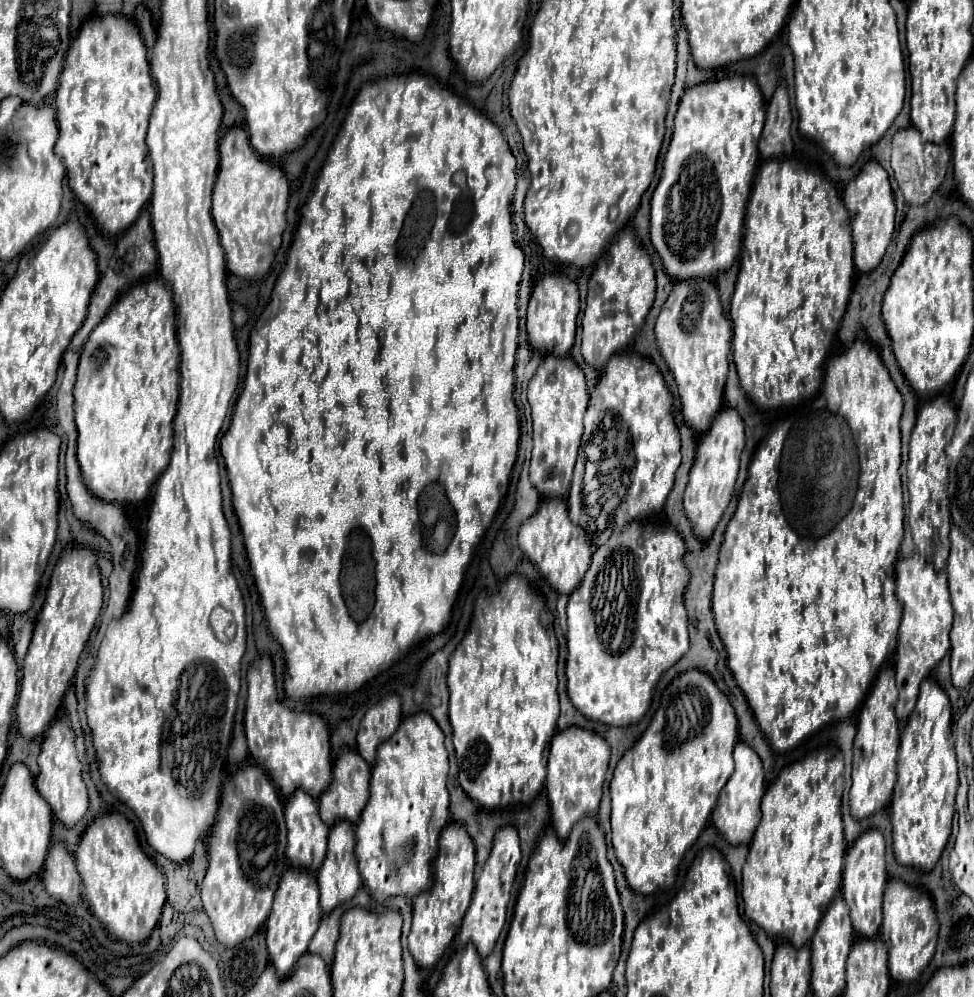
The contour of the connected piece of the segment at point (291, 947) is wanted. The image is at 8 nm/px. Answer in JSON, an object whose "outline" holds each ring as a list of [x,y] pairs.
{"outline":[[[288,870],[280,880],[278,892],[274,896],[274,906],[266,922],[266,944],[268,944],[270,960],[276,968],[276,974],[282,980],[292,974],[298,958],[306,954],[308,944],[316,934],[320,920],[322,920],[322,908],[320,908],[320,892],[316,878],[306,876],[306,872]]]}

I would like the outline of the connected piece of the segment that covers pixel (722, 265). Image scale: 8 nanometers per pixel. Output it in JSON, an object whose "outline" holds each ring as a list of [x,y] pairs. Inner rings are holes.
{"outline":[[[726,76],[684,92],[674,118],[674,136],[664,160],[662,178],[652,194],[650,236],[670,278],[714,278],[726,272],[740,254],[746,204],[758,168],[758,140],[764,128],[766,102],[754,78]]]}

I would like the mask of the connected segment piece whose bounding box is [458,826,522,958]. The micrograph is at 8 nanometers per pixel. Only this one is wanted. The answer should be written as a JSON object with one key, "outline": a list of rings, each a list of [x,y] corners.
{"outline":[[[506,826],[506,828],[498,830],[496,840],[494,840],[494,848],[490,852],[488,862],[482,868],[482,874],[480,874],[478,882],[476,882],[476,890],[474,890],[470,908],[464,916],[464,922],[462,922],[460,934],[458,934],[460,946],[466,946],[468,942],[472,942],[478,950],[480,958],[486,958],[494,950],[494,944],[496,944],[496,940],[500,936],[500,930],[506,922],[506,908],[508,908],[508,902],[510,902],[510,890],[512,890],[512,884],[514,884],[514,878],[516,878],[520,858],[522,858],[522,854],[520,854],[520,840],[518,840],[516,828]]]}

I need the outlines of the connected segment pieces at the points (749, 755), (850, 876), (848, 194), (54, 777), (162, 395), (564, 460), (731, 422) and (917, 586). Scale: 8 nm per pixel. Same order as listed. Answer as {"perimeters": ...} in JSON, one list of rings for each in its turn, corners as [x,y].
{"perimeters":[[[[738,742],[734,748],[734,762],[736,762],[736,768],[720,792],[718,804],[712,812],[712,822],[716,830],[726,838],[728,844],[740,846],[752,840],[760,820],[760,800],[764,796],[764,772],[762,772],[760,756],[742,742]]],[[[880,830],[864,832],[852,846],[848,846],[842,874],[842,898],[850,908],[854,934],[858,938],[874,938],[882,924],[882,896],[888,884],[884,862],[884,838]]],[[[870,160],[862,168],[862,172],[848,184],[848,188],[844,190],[844,206],[850,214],[850,224],[852,224],[854,264],[858,268],[858,272],[862,272],[862,274],[872,272],[880,264],[880,260],[890,244],[890,238],[894,232],[894,214],[896,214],[888,174],[876,160]]],[[[60,716],[58,720],[54,720],[54,724],[48,728],[44,742],[42,742],[42,752],[38,756],[38,764],[40,764],[40,774],[36,778],[38,792],[50,804],[52,814],[66,828],[76,826],[88,812],[88,790],[86,790],[86,784],[82,782],[82,764],[76,756],[74,732],[66,716]]],[[[162,278],[132,286],[88,336],[74,386],[78,462],[86,488],[100,500],[140,506],[156,478],[170,462],[174,442],[172,420],[178,408],[178,340],[174,332],[174,300]]],[[[546,356],[538,366],[528,386],[528,402],[532,406],[532,458],[530,458],[530,482],[542,498],[568,498],[574,462],[582,440],[582,418],[588,408],[588,390],[582,370],[574,360]]],[[[726,406],[722,408],[722,412],[718,412],[718,418],[714,418],[710,432],[706,432],[706,436],[702,436],[702,440],[698,442],[696,460],[690,470],[690,480],[684,492],[686,516],[692,524],[694,536],[702,542],[712,538],[716,524],[720,522],[724,510],[728,508],[734,496],[734,484],[738,478],[742,448],[744,448],[744,422],[736,410]]],[[[912,554],[910,558],[900,558],[896,564],[896,598],[902,606],[902,622],[898,634],[898,648],[896,648],[896,684],[898,684],[898,704],[896,714],[898,718],[908,718],[916,706],[918,690],[924,678],[936,668],[936,664],[950,652],[950,630],[952,630],[952,604],[948,594],[948,580],[946,572],[936,572],[932,566],[924,564],[922,556]]]]}

